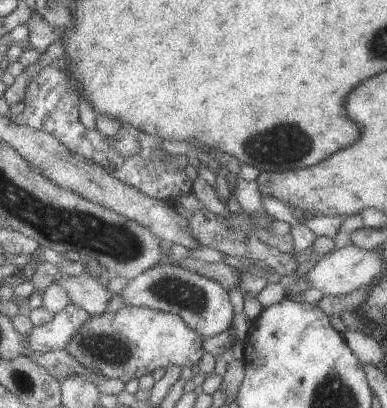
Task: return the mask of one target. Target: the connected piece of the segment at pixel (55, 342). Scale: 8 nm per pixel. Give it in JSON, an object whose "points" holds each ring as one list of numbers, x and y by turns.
{"points":[[71,302,54,319,41,326,33,326,32,331,26,336,28,346,40,355,49,351,65,349,68,342,78,328,88,320,89,314,83,307]]}

